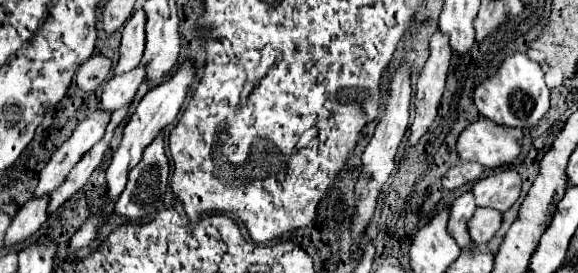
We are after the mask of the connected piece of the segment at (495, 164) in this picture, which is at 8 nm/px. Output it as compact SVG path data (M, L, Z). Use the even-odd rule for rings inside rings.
M479 118L461 132L457 152L461 160L479 162L489 170L507 168L521 152L521 138L521 128L505 128L489 118Z

